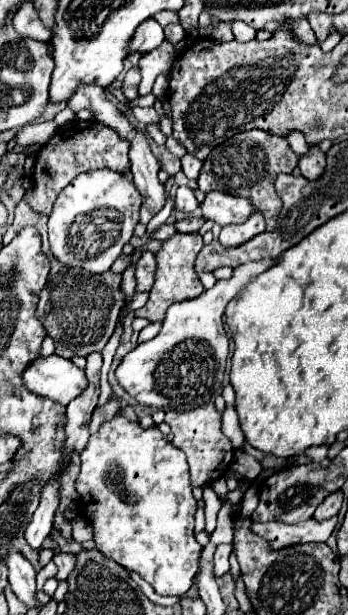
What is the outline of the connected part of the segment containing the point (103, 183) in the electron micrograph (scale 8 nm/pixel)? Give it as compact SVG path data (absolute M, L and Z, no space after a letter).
M97 169L77 175L57 197L53 211L49 215L49 243L51 253L63 263L71 267L81 267L89 273L103 273L111 269L113 261L121 255L121 249L133 237L133 229L139 223L139 209L141 209L141 195L135 189L133 181L125 175L109 169Z

